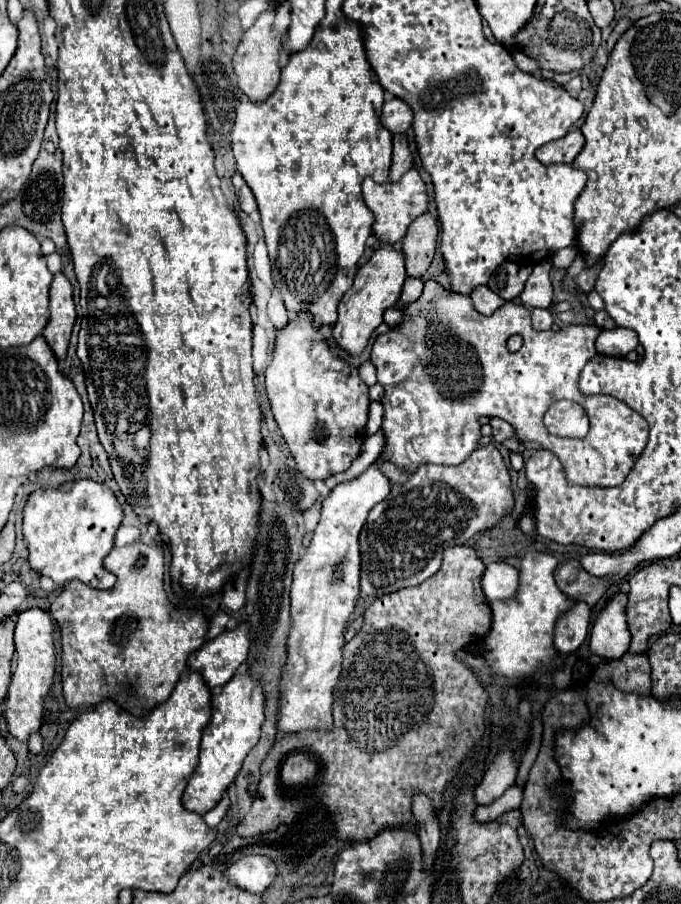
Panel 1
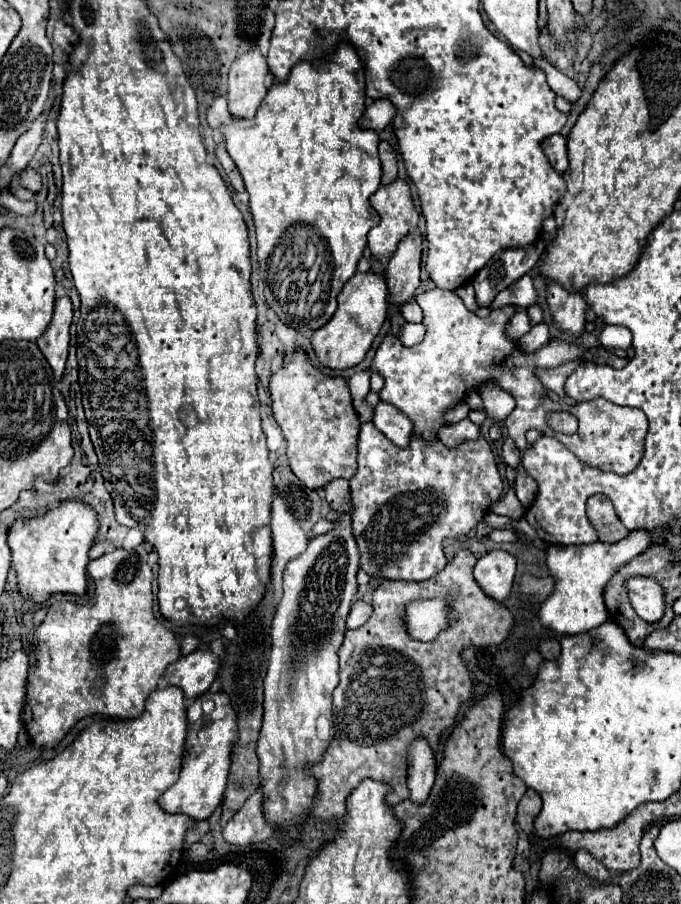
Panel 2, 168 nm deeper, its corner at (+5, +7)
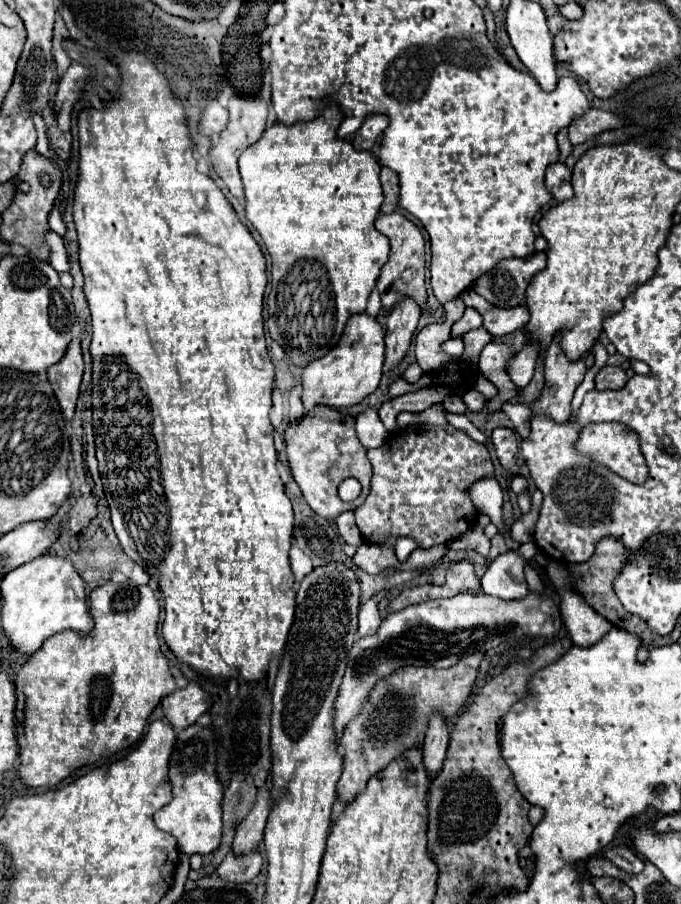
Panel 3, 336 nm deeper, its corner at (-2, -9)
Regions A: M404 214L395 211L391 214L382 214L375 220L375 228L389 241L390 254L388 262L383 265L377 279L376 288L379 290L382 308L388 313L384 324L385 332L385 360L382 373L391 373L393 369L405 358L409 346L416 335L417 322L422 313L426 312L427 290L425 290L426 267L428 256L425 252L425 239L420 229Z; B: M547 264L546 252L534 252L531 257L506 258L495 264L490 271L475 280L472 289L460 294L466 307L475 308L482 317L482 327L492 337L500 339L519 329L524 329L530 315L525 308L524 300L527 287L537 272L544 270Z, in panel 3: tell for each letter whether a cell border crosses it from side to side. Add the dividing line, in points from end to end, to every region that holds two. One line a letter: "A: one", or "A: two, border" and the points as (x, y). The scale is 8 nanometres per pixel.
A: two, border (422, 312), (409, 297), (405, 297), (388, 313)
B: two, border (472, 289), (496, 307), (505, 308), (523, 305)

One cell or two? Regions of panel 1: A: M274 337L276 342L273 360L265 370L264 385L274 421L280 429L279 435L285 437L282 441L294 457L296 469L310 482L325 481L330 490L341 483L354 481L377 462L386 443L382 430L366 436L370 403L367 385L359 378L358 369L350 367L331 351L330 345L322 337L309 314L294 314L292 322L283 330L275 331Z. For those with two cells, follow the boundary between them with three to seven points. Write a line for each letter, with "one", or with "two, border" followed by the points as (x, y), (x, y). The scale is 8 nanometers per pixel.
A: two, border (366, 436), (361, 445), (361, 451), (348, 468), (329, 476), (325, 481)

